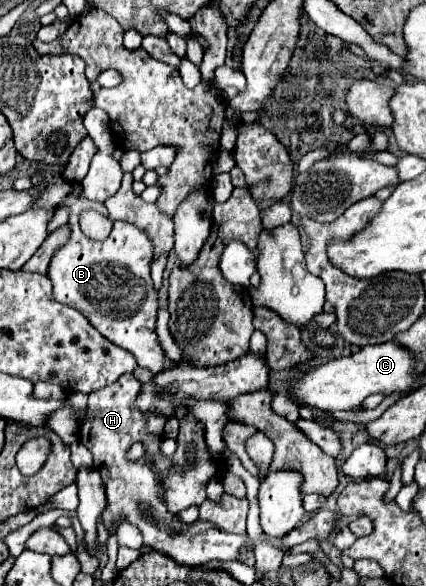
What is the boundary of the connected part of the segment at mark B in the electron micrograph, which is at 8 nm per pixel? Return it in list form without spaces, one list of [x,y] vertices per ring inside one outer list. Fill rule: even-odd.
[[[36,170],[32,176],[32,186],[46,184],[47,188],[40,194],[40,200],[32,204],[32,208],[70,208],[70,240],[68,244],[60,246],[48,266],[48,278],[52,282],[54,298],[60,304],[72,306],[74,310],[82,312],[88,322],[110,342],[116,342],[124,350],[128,350],[138,366],[148,368],[152,374],[160,374],[168,368],[174,368],[176,362],[170,360],[156,336],[156,316],[158,316],[158,292],[150,278],[150,262],[152,262],[152,242],[146,236],[144,230],[136,228],[130,222],[116,220],[112,226],[112,232],[106,240],[96,242],[82,234],[78,224],[78,214],[82,210],[98,210],[102,214],[108,214],[106,206],[102,202],[92,202],[86,198],[80,198],[82,186],[78,182],[70,182],[60,172],[52,170]],[[98,300],[110,300],[110,312],[98,312],[94,310],[94,302]]]

